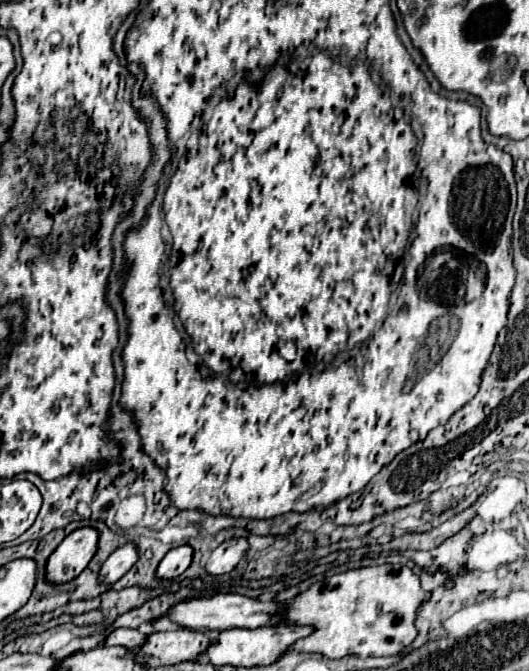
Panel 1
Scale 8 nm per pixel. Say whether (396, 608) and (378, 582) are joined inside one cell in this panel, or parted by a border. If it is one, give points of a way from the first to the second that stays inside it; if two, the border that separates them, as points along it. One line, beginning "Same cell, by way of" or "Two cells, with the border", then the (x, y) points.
Same cell, by way of (383, 596)

